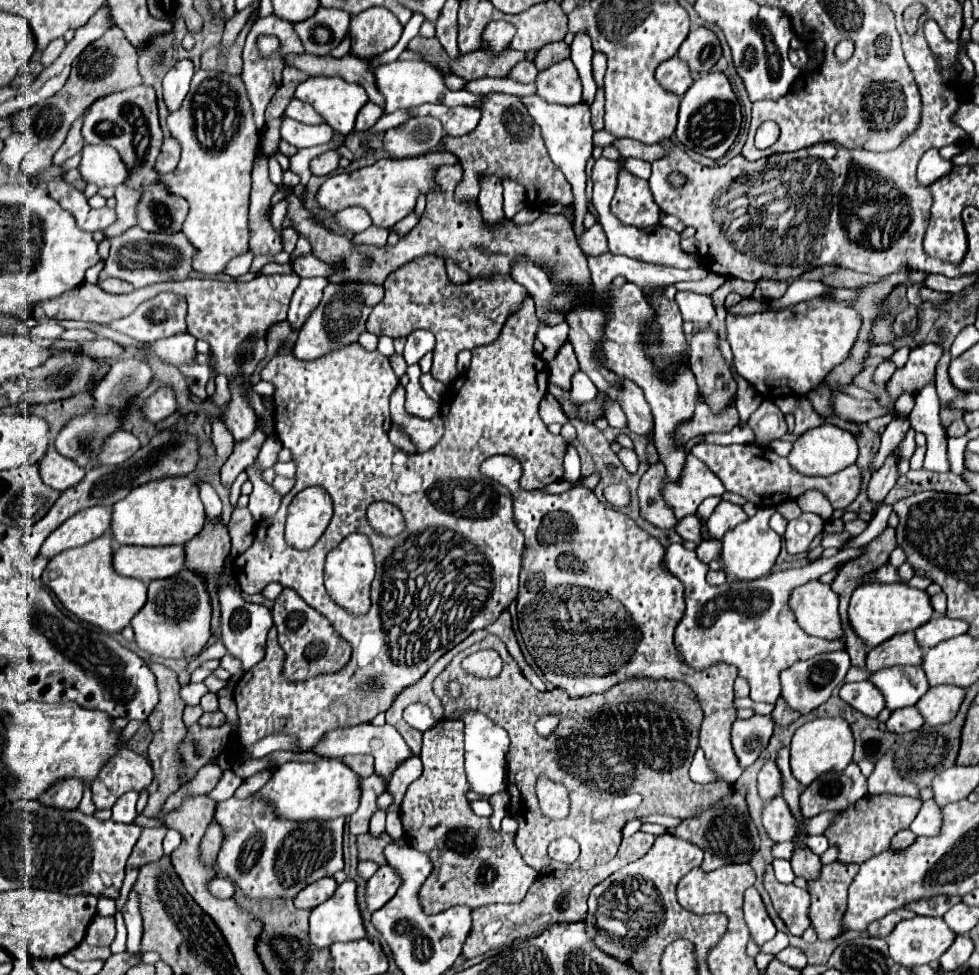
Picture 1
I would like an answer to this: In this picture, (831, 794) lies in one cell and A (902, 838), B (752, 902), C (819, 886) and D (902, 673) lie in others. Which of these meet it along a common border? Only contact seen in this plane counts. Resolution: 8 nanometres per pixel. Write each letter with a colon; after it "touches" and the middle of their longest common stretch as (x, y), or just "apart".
A: apart
B: apart
C: apart
D: apart

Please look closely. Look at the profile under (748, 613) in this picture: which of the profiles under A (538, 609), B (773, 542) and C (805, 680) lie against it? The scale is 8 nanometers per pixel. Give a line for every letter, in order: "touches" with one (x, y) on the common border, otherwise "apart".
A: touches (677, 626)
B: touches (749, 580)
C: touches (803, 660)

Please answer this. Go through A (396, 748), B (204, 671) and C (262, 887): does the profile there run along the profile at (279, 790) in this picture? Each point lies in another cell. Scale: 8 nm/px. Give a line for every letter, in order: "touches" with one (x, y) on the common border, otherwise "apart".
A: touches (332, 757)
B: apart
C: touches (295, 820)

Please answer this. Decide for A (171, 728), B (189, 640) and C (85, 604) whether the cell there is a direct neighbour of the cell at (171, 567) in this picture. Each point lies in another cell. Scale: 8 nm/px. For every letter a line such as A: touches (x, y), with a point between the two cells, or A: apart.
A: apart
B: touches (166, 577)
C: touches (121, 573)

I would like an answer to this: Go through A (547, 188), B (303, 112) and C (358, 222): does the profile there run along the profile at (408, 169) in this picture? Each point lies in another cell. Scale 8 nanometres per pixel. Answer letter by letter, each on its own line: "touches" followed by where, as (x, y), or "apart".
A: touches (454, 154)
B: apart
C: touches (358, 206)

